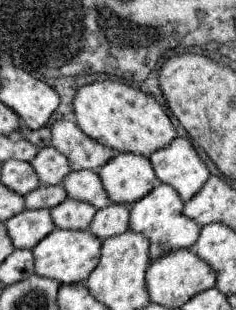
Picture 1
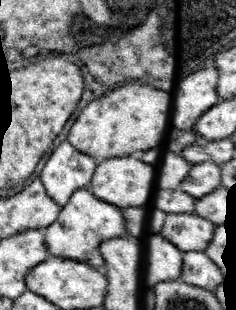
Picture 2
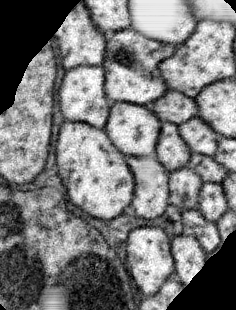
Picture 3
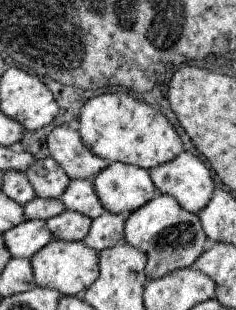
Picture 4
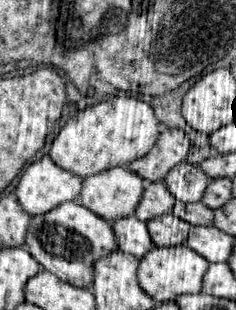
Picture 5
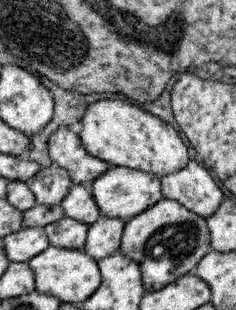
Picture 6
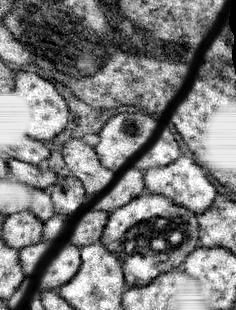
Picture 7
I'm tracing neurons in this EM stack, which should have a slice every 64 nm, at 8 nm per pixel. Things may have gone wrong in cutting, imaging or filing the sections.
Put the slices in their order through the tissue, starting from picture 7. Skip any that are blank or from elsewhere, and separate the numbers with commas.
7, 6, 5, 4, 3, 2, 1

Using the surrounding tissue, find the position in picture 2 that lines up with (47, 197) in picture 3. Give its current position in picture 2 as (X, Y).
(101, 77)

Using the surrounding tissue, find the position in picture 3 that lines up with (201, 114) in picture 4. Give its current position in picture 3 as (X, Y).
(29, 130)

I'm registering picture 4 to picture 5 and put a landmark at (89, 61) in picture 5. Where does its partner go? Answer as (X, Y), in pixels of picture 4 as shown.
(146, 61)

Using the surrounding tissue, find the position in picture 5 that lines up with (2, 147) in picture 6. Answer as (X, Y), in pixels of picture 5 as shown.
(233, 146)

